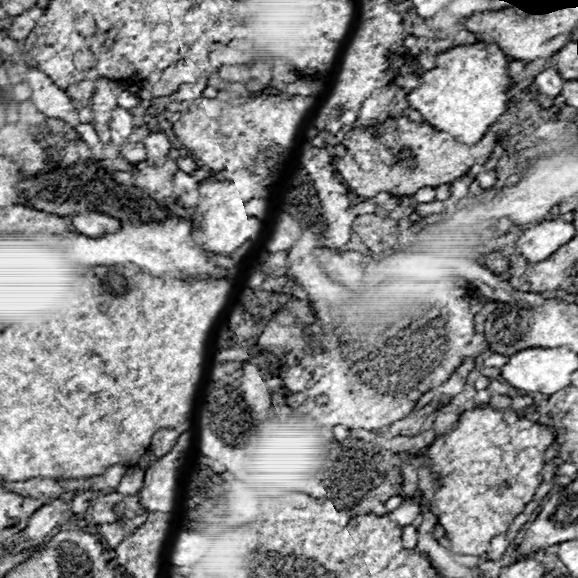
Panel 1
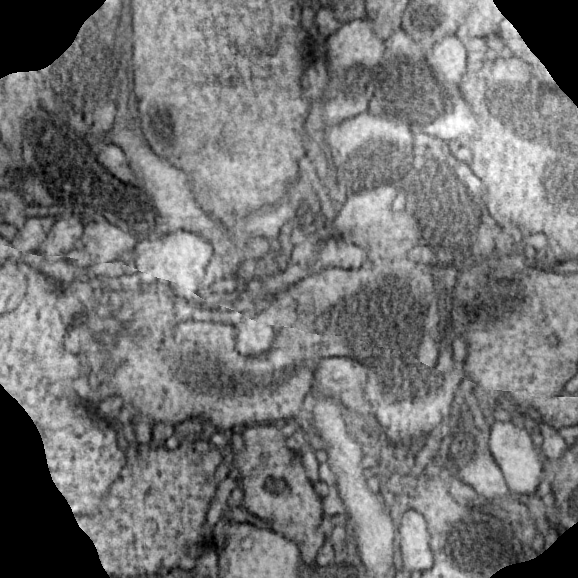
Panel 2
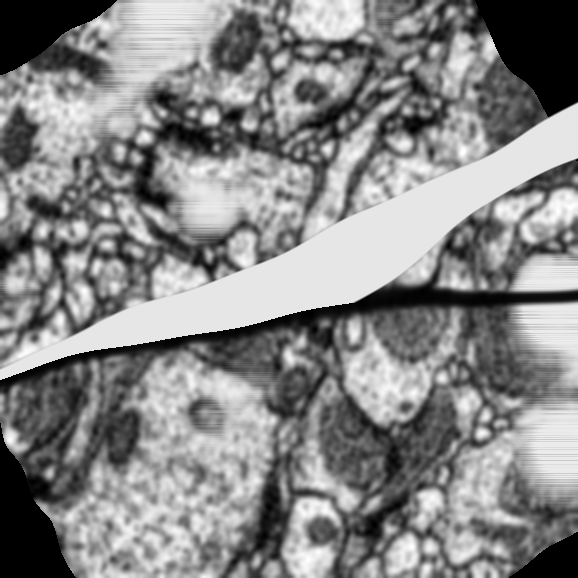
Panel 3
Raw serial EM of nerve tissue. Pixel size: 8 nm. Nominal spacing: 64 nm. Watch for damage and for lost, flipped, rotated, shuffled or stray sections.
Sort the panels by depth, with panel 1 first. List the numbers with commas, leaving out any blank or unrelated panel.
1, 2, 3

